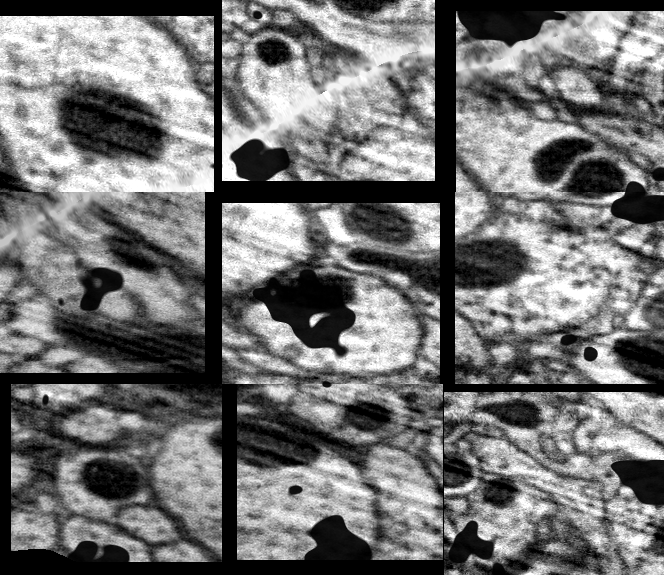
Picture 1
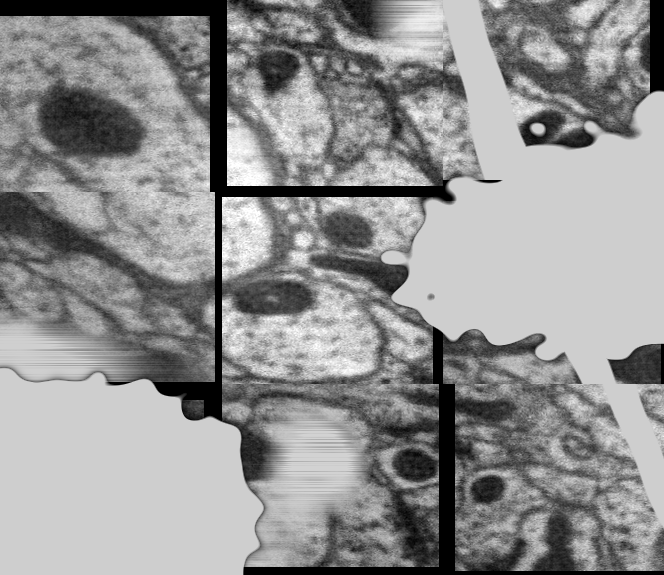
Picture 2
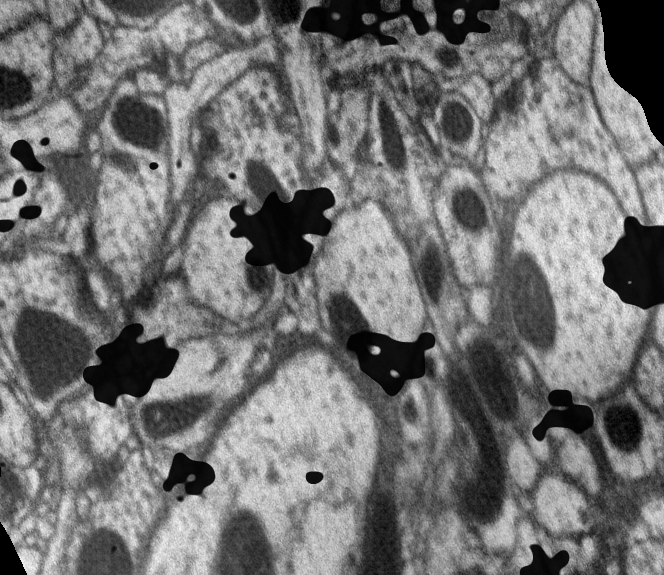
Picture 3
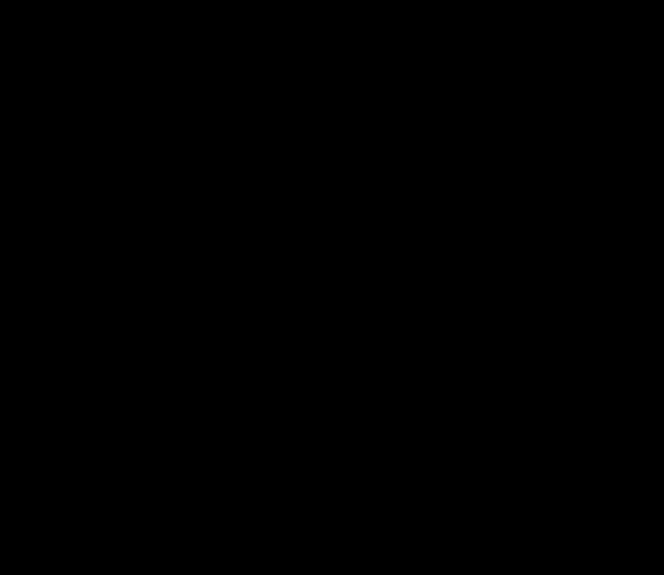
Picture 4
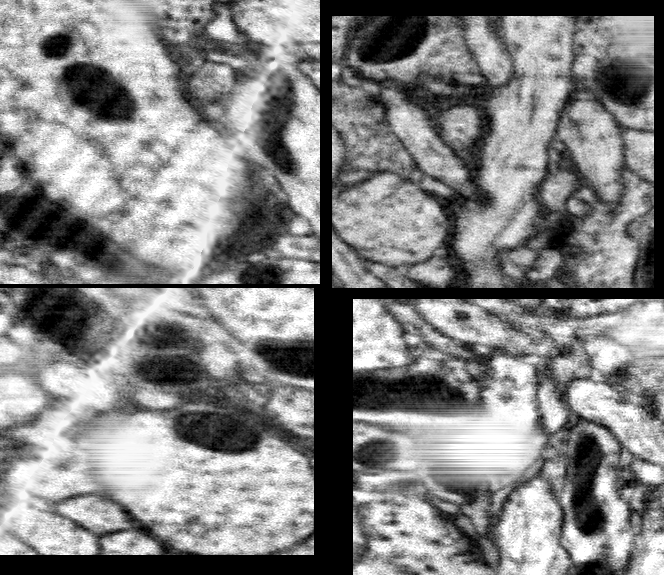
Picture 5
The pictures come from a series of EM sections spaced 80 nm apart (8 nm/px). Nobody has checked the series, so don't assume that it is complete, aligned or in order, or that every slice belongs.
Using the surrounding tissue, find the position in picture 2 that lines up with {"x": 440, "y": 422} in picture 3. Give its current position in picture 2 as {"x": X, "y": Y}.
{"x": 140, "y": 336}

